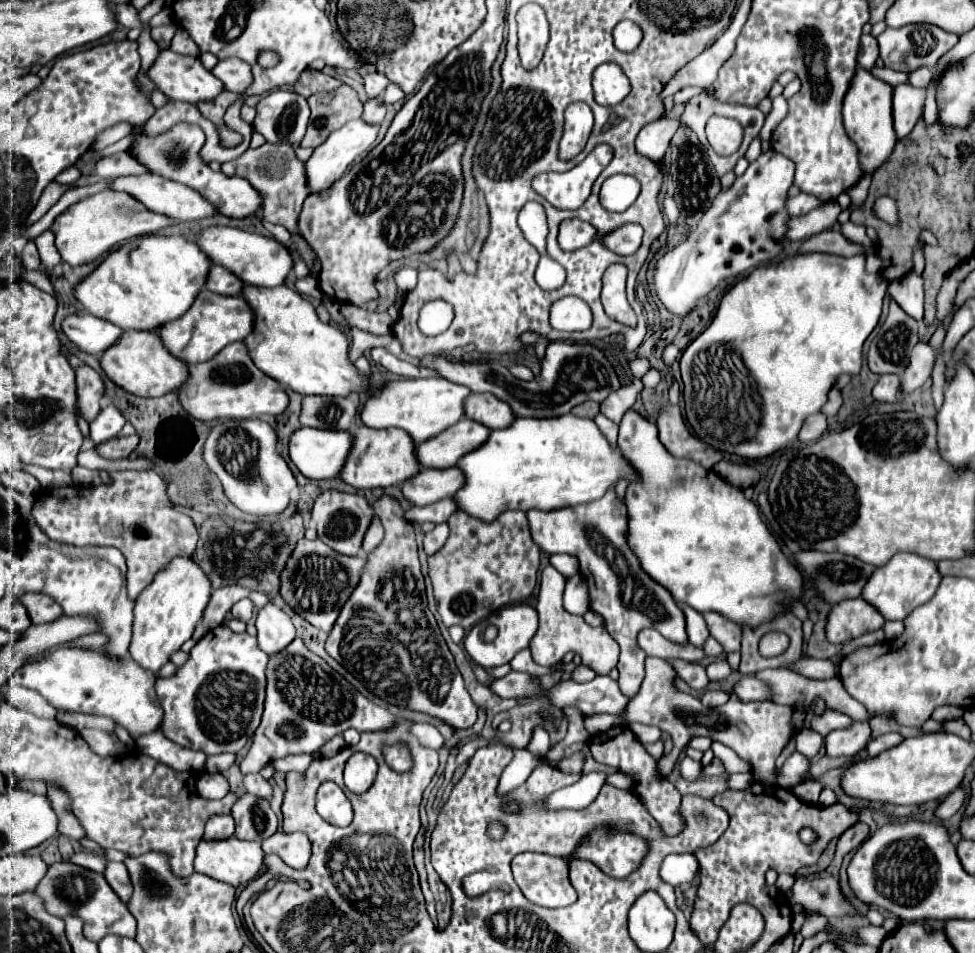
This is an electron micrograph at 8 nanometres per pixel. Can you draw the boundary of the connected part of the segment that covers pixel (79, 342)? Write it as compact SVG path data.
M79 312L65 318L61 330L79 350L93 356L101 356L107 348L111 348L111 344L115 344L115 340L119 340L119 336L123 336L119 326L99 320L89 312Z

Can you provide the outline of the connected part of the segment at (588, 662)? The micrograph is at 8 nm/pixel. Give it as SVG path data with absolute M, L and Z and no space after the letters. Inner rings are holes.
M547 566L541 572L541 584L539 584L539 596L537 596L537 600L539 600L537 602L539 630L529 644L533 660L541 666L553 666L567 652L575 652L581 656L581 660L587 668L595 670L597 674L609 674L611 668L615 668L615 664L617 664L619 644L615 644L615 640L611 638L611 634L603 626L591 628L585 624L585 620L581 616L569 614L561 602L563 588L565 588L565 576L561 572L557 572L553 566Z

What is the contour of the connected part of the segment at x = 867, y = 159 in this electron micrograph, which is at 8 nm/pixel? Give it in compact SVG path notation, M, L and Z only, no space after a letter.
M857 68L851 80L851 90L847 92L845 102L843 102L843 126L845 126L847 136L855 142L859 150L859 166L863 174L867 176L873 176L875 168L887 162L887 158L891 156L897 144L893 118L891 118L891 94L893 94L893 88L887 82L875 78L865 68Z

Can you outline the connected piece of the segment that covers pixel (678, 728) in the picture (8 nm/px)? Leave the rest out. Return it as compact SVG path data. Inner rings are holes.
M647 658L645 660L645 680L637 696L631 698L625 710L625 724L641 722L649 726L657 726L667 732L677 746L677 738L691 736L711 736L735 752L749 754L775 754L775 760L781 756L789 740L793 738L793 706L775 706L771 702L741 702L735 694L731 694L729 702L719 708L705 708L701 700L679 692L673 686L675 672L663 658Z

